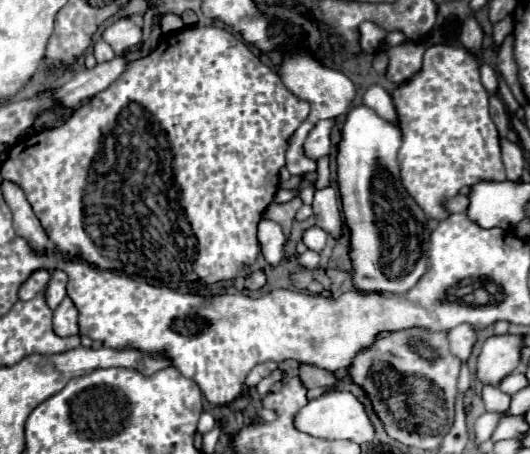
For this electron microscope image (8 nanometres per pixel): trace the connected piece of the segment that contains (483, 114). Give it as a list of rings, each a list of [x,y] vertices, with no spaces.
[[[437,44],[425,50],[421,70],[409,80],[395,86],[391,92],[393,104],[399,114],[399,128],[403,134],[403,146],[399,150],[399,168],[403,186],[415,198],[415,202],[435,220],[449,214],[441,208],[441,200],[455,196],[459,188],[471,186],[481,178],[505,180],[505,168],[499,150],[499,132],[489,116],[489,94],[479,80],[479,60],[473,52],[461,46]]]

